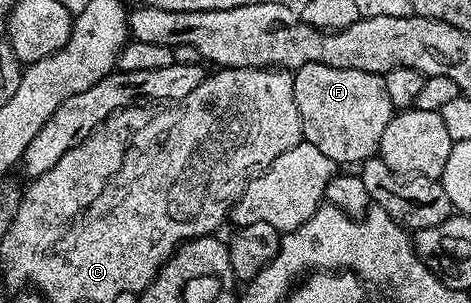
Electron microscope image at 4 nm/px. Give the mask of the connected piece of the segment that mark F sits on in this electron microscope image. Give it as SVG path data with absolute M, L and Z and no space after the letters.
M319 63L304 65L293 76L305 142L321 147L324 157L332 157L336 165L360 165L378 155L380 137L384 137L384 129L388 129L388 121L396 111L388 101L383 76L364 73L364 69L332 69L332 65Z

